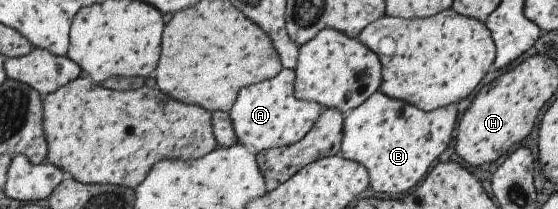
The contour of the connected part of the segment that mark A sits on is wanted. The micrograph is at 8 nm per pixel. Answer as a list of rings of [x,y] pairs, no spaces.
[[[281,69],[272,79],[242,88],[229,111],[238,144],[253,148],[257,153],[292,145],[311,131],[323,108],[316,103],[297,100],[294,95],[295,71]]]

